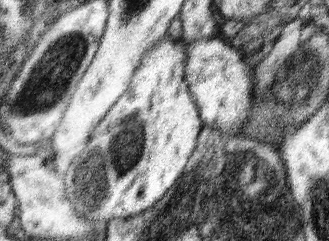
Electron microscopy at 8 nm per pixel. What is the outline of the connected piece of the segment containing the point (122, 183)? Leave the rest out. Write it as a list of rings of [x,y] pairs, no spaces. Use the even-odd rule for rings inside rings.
[[[167,34],[165,38],[161,39],[161,42],[157,42],[157,46],[153,46],[153,48],[143,56],[140,66],[133,74],[127,91],[115,102],[115,105],[111,107],[111,111],[107,112],[107,115],[101,120],[101,125],[95,129],[95,133],[90,135],[91,141],[89,141],[89,147],[85,147],[85,151],[79,155],[79,159],[83,159],[83,161],[81,161],[81,167],[79,167],[77,175],[75,175],[75,183],[73,183],[73,185],[75,185],[75,193],[73,193],[73,197],[71,197],[69,201],[77,201],[77,213],[84,215],[88,221],[92,221],[92,223],[108,223],[108,221],[112,219],[122,220],[144,212],[146,209],[149,209],[149,207],[153,207],[181,176],[189,156],[195,149],[199,132],[204,125],[201,121],[200,111],[195,103],[194,97],[188,90],[188,83],[184,80],[184,67],[186,66],[184,65],[186,62],[185,44],[182,39],[174,41],[172,37]]]

